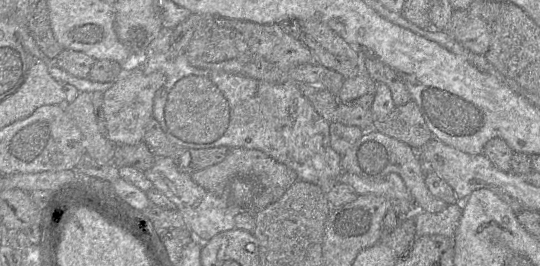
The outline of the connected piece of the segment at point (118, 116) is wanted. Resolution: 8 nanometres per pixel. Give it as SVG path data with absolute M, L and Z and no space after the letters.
M140 69L122 71L111 88L103 93L105 136L115 145L134 145L143 141L145 128L153 117L153 99L166 81L162 72L144 74Z

